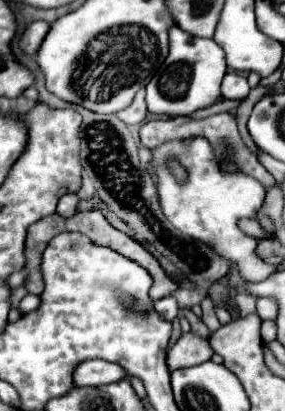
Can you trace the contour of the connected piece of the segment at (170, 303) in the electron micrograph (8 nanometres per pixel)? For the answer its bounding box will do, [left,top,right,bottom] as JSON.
[156,296,180,320]

